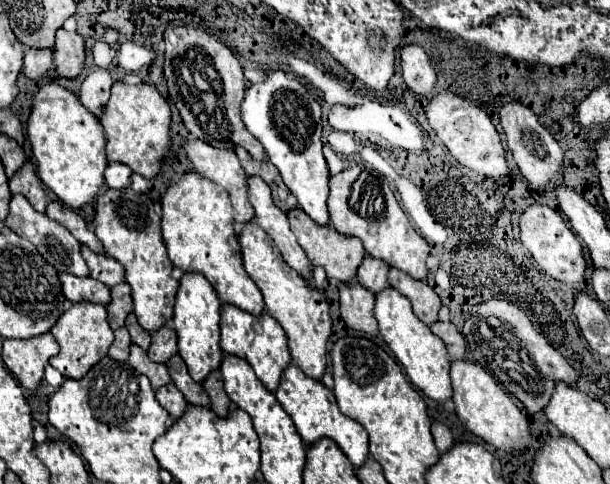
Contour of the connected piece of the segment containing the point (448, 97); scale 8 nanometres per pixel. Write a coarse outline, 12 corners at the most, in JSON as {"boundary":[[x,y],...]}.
{"boundary":[[453,93],[425,105],[449,153],[471,171],[509,175],[491,119]]}

